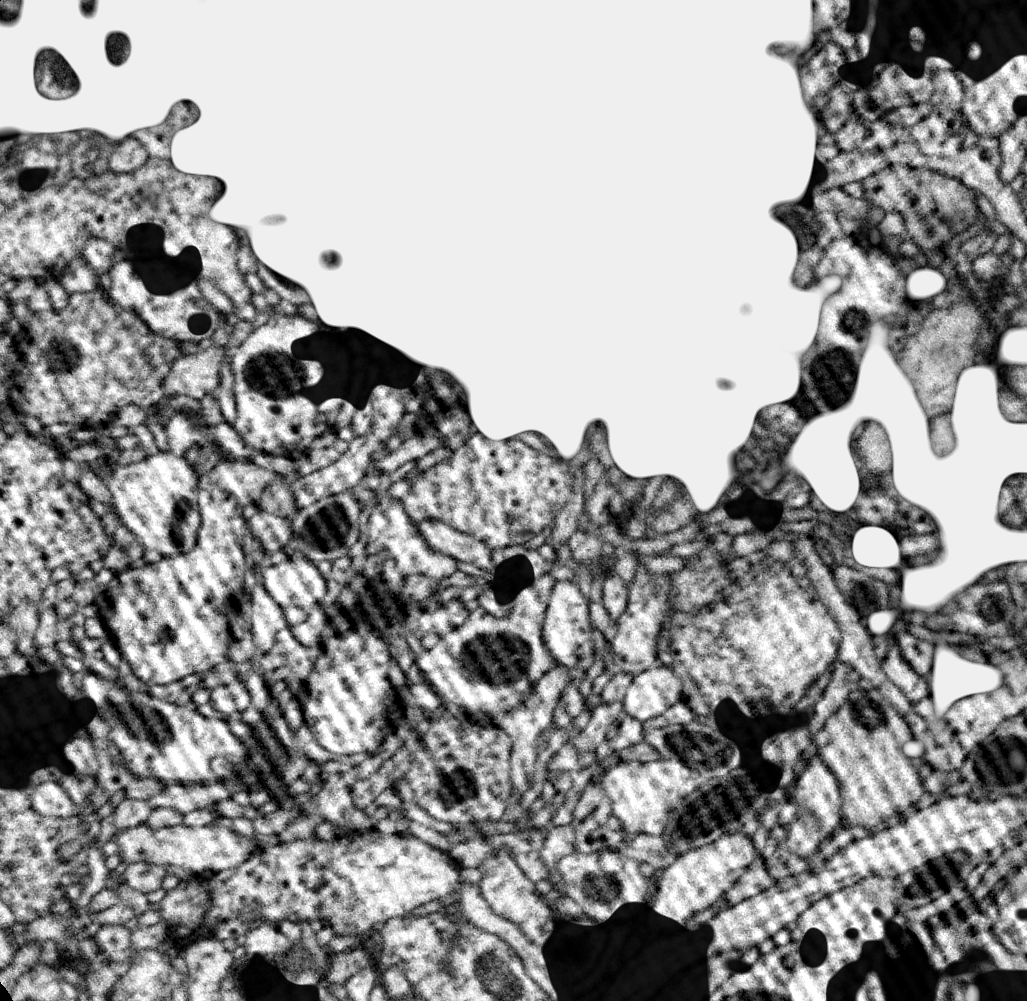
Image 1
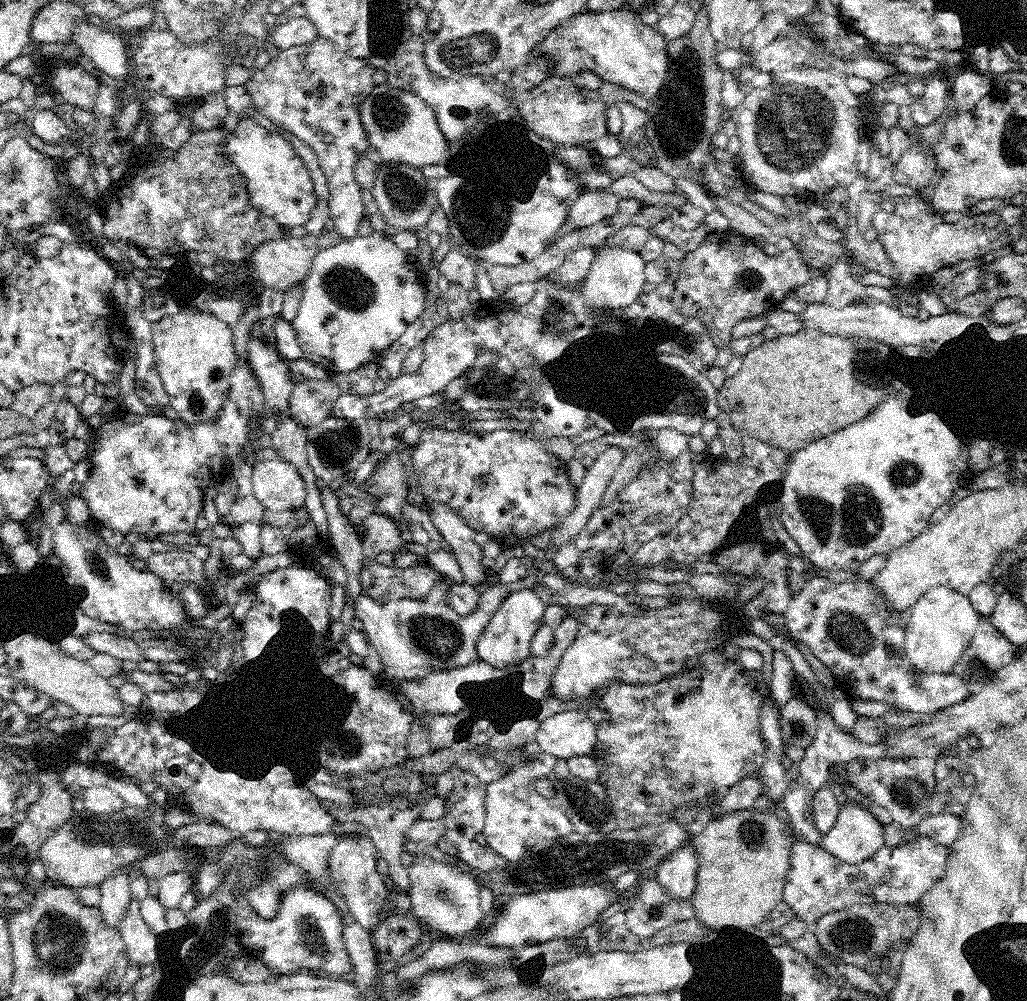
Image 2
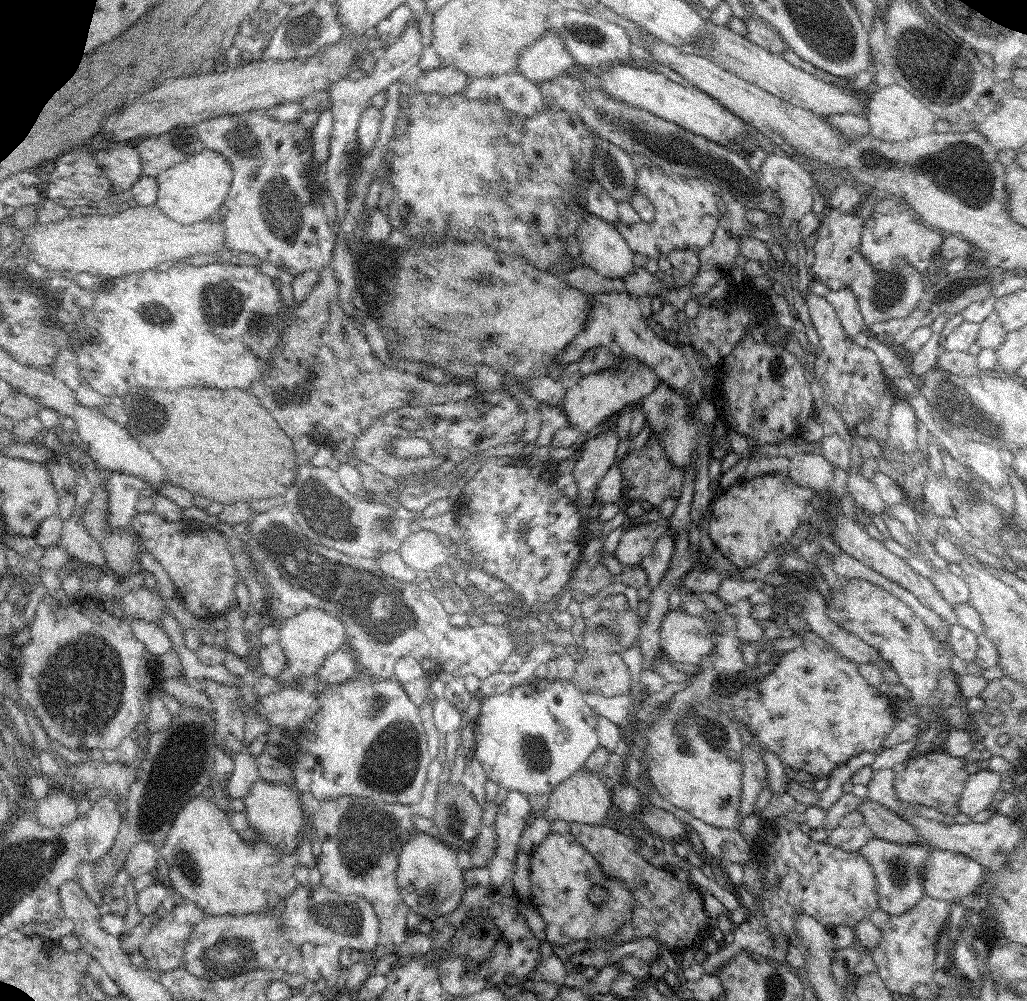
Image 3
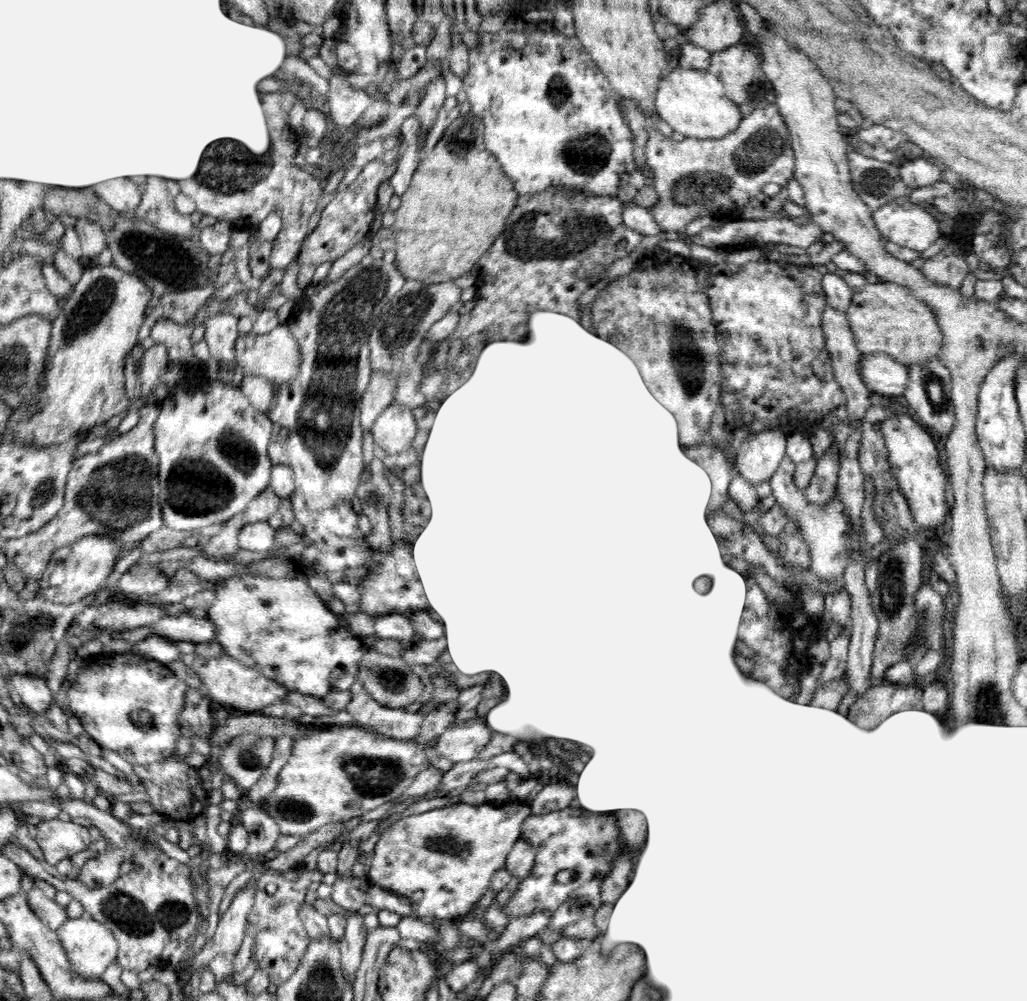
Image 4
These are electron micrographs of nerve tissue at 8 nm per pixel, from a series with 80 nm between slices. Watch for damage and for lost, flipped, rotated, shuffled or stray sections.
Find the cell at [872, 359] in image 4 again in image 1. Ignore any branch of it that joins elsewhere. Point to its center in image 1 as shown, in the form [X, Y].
[816, 791]

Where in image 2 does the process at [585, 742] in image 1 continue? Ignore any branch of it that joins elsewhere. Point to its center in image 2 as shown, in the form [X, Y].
[519, 731]

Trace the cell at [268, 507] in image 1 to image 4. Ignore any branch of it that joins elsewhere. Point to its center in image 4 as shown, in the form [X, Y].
[387, 678]

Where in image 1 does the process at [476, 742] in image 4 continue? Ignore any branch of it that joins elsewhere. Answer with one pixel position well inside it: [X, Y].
[293, 583]

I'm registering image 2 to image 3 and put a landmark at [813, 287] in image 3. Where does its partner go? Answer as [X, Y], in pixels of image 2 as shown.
[356, 840]

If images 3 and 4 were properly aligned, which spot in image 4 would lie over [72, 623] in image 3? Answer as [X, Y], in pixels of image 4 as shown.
[278, 131]

